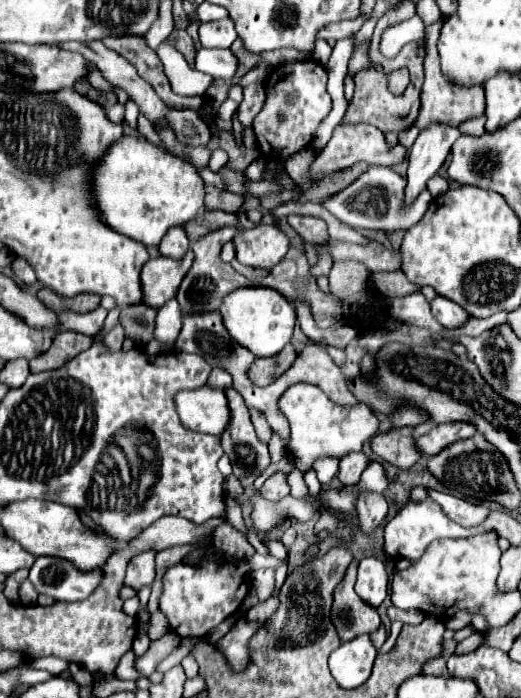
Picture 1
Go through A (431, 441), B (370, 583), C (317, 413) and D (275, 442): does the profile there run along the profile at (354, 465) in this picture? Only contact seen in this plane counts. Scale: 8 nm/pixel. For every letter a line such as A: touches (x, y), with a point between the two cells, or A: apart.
A: apart
B: apart
C: touches (350, 452)
D: apart

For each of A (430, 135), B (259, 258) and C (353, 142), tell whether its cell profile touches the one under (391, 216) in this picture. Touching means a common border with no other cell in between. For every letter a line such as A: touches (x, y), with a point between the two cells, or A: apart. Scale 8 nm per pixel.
A: touches (403, 195)
B: apart
C: touches (381, 165)

